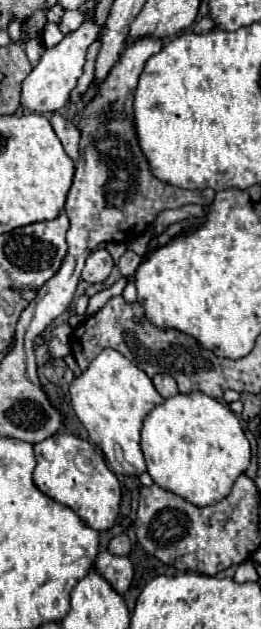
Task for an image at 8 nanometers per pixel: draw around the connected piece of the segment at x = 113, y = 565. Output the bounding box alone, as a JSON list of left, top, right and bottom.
[96,551,134,595]

